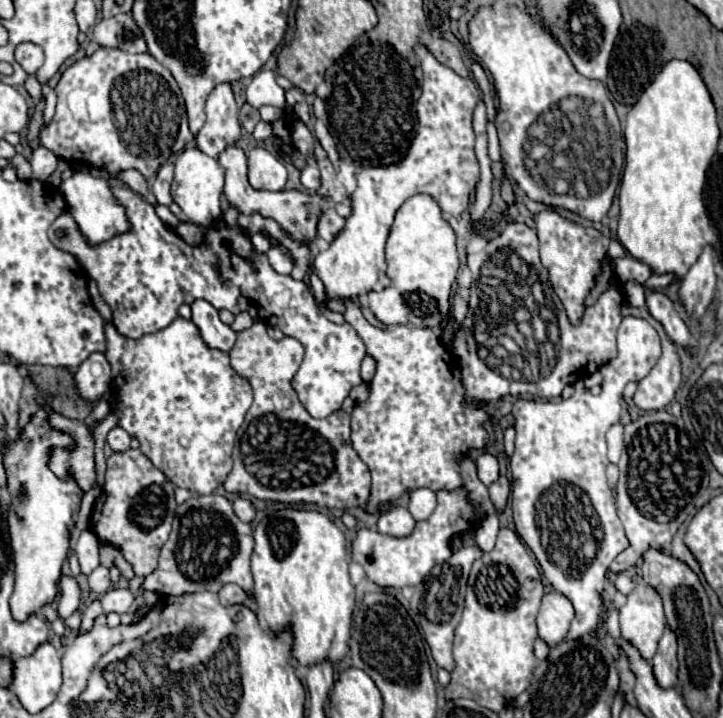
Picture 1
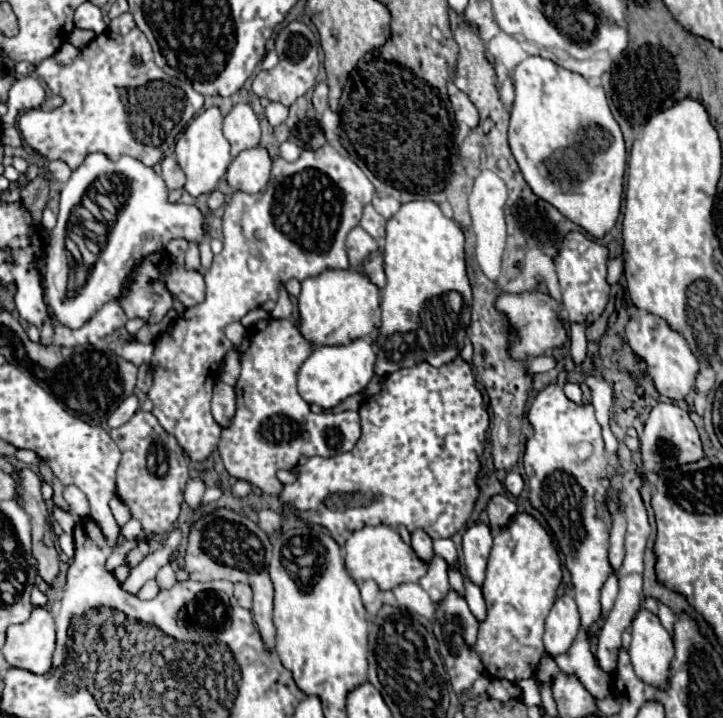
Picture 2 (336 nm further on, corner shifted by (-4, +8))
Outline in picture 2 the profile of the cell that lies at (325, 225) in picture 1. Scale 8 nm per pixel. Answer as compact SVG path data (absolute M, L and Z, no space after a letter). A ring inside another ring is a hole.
M358 226L348 234L346 246L348 246L350 266L368 276L382 290L386 284L386 276L384 276L384 256L380 244Z

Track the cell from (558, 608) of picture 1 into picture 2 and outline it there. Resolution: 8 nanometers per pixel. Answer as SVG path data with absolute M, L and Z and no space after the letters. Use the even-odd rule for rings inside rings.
M560 596L546 618L546 632L544 632L546 652L550 656L568 652L578 630L580 630L580 614L576 602L570 596Z

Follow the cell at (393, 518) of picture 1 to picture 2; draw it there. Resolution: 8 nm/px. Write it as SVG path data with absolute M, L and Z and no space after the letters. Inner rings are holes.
M416 530L412 532L412 548L416 552L416 556L424 562L432 562L434 552L432 552L432 538L424 532L424 530Z

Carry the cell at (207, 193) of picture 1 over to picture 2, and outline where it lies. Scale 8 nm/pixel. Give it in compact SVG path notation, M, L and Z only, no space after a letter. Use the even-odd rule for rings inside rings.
M218 106L206 108L204 112L200 112L190 120L188 128L182 132L182 136L176 142L176 160L188 178L184 190L190 192L192 196L212 192L232 162L230 144L222 134L222 118L224 116Z

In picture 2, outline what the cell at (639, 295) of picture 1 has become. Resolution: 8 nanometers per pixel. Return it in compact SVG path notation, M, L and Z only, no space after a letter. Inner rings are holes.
M646 314L640 322L630 320L626 324L626 338L630 342L630 348L646 362L648 376L660 396L666 396L670 400L684 400L688 392L694 386L694 378L698 372L698 360L690 352L686 340L668 328L668 324L652 314Z

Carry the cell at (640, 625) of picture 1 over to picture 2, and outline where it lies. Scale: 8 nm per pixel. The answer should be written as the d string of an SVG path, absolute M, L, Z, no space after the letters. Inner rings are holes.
M640 608L632 622L632 644L628 654L640 680L654 688L668 688L670 662L674 656L672 638L658 616L650 614L646 608Z

